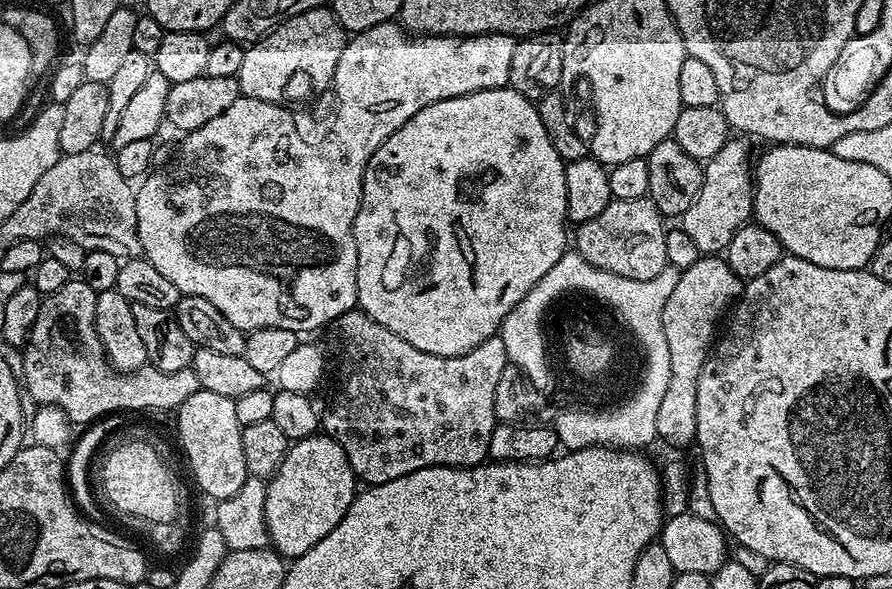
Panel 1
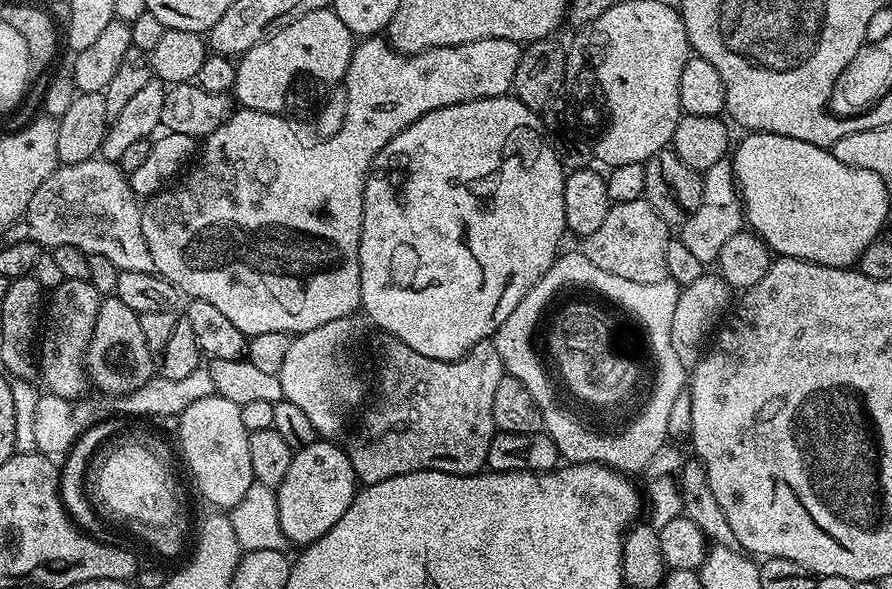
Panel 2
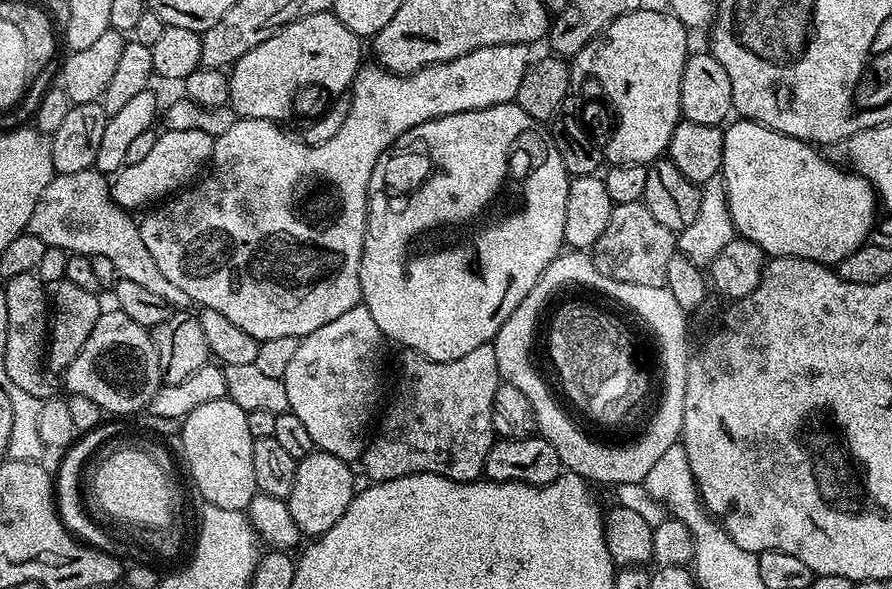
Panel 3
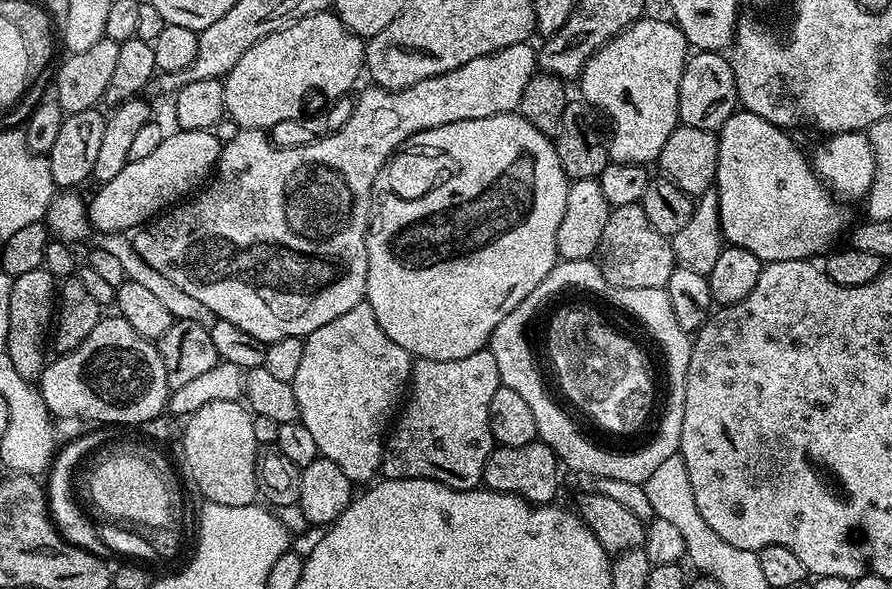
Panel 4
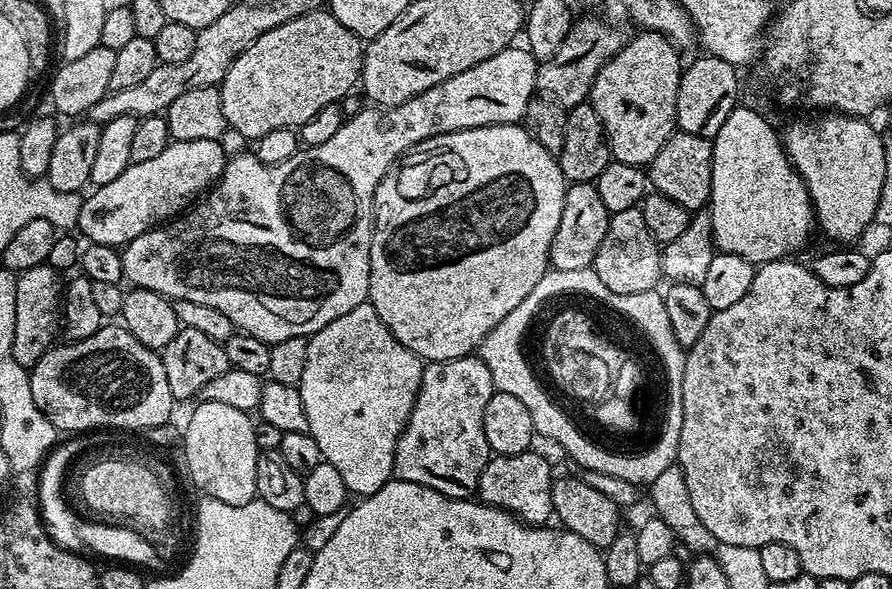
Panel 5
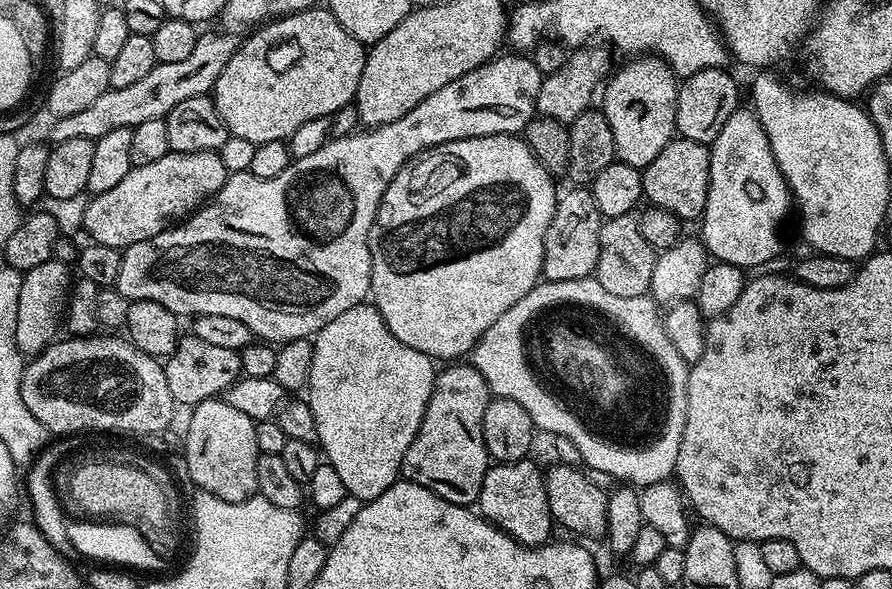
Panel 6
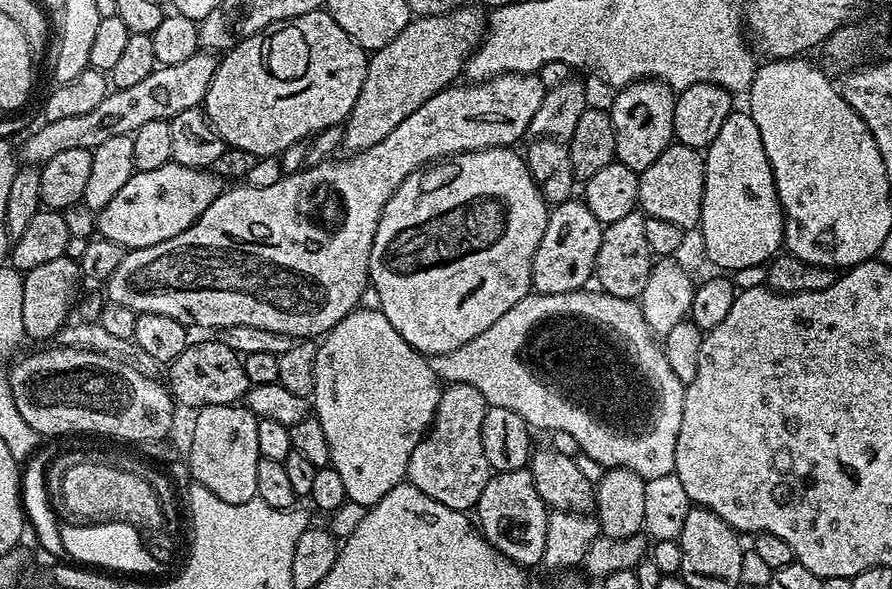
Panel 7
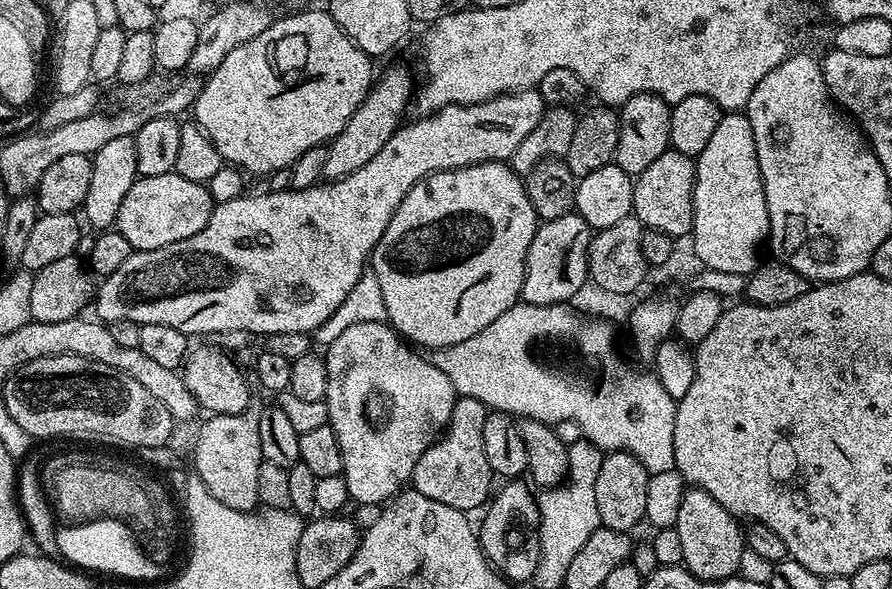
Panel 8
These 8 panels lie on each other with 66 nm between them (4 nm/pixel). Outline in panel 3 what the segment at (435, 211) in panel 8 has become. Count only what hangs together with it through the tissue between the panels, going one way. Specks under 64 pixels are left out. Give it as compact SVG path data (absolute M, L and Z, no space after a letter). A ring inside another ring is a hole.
M499 104L422 122L402 134L378 158L368 187L368 228L364 231L360 263L360 294L363 304L368 307L370 314L374 314L374 322L378 322L378 330L391 343L393 340L401 344L401 349L417 352L438 362L466 358L470 350L478 350L478 346L491 344L495 340L502 322L514 314L522 298L534 290L546 266L550 266L550 262L560 255L565 247L566 194L570 177L566 166L562 166L562 154L558 154L551 135L540 128L543 128L541 121L530 118L530 114L526 114L519 104Z

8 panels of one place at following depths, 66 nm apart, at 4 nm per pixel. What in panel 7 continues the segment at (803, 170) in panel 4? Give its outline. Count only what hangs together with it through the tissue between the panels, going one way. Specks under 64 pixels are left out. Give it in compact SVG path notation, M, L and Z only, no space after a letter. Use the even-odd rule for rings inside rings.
M733 110L722 122L722 130L718 130L718 138L704 152L704 193L702 194L702 214L698 225L698 233L704 239L704 252L708 255L708 260L712 264L717 264L717 269L728 270L733 273L742 270L743 267L767 265L773 256L781 251L784 243L784 211L780 206L780 200L776 197L776 187L774 186L774 174L770 170L770 162L766 158L766 150L762 150L762 137L758 135L758 126L754 126L754 118L744 110Z

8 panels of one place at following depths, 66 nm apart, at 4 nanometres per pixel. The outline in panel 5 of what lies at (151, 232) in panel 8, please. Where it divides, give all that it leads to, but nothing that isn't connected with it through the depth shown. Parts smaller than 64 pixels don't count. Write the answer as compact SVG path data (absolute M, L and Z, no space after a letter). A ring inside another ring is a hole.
M219 140L169 141L167 148L157 157L150 158L147 162L131 163L122 174L114 178L113 182L101 184L93 189L94 192L89 197L86 196L80 205L77 229L87 237L89 243L115 248L126 246L138 235L165 223L187 209L193 203L192 196L199 197L215 185L223 174L227 161L228 155Z

